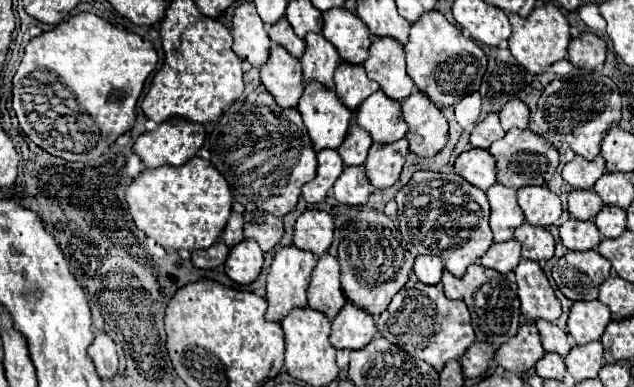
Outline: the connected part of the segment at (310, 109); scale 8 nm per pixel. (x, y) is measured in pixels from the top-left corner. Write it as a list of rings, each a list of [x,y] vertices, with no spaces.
[[[306,83],[296,109],[304,119],[316,153],[342,145],[354,113],[336,99],[334,91],[324,91],[320,83]]]

